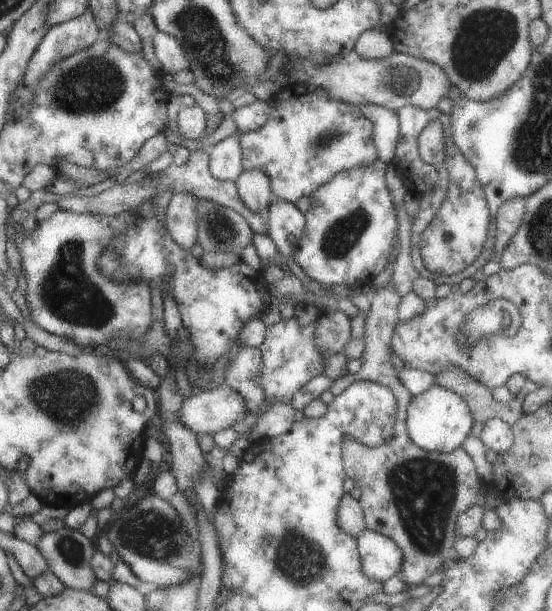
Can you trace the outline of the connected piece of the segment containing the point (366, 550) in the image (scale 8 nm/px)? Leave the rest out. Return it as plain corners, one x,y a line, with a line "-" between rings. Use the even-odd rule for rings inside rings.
364,528
353,542
360,558
360,569
367,578
382,583
398,572
402,552
391,539

